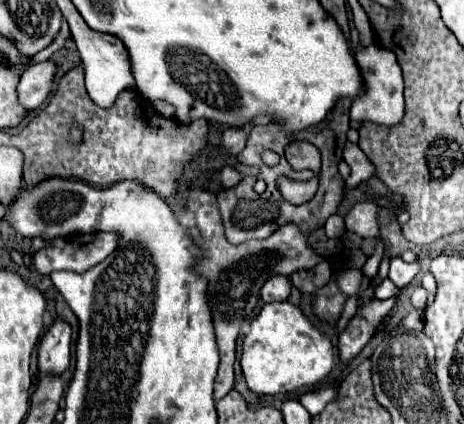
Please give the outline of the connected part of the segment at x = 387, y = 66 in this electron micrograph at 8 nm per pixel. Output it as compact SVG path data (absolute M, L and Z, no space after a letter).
M372 43L364 51L356 53L356 61L362 69L362 77L366 83L364 97L356 99L350 107L350 119L364 123L372 121L376 125L398 125L404 117L404 81L402 81L402 69L398 65L396 55L392 51L384 49L378 43Z

